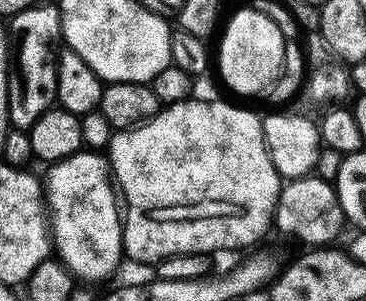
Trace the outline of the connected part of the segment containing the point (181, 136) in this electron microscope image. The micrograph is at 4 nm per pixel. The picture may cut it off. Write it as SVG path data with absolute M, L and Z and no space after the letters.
M192 97L182 103L164 106L158 115L154 115L137 127L132 127L130 131L115 131L111 136L109 148L109 170L125 204L123 250L126 258L128 260L131 258L135 263L158 265L161 260L174 255L185 253L205 255L216 253L215 251L231 251L234 247L247 247L250 243L257 242L266 233L267 226L269 228L272 226L275 206L279 203L281 176L269 157L267 142L263 140L263 120L258 114L255 116L253 112L246 111L243 107L234 107L231 103L202 103L198 97Z

